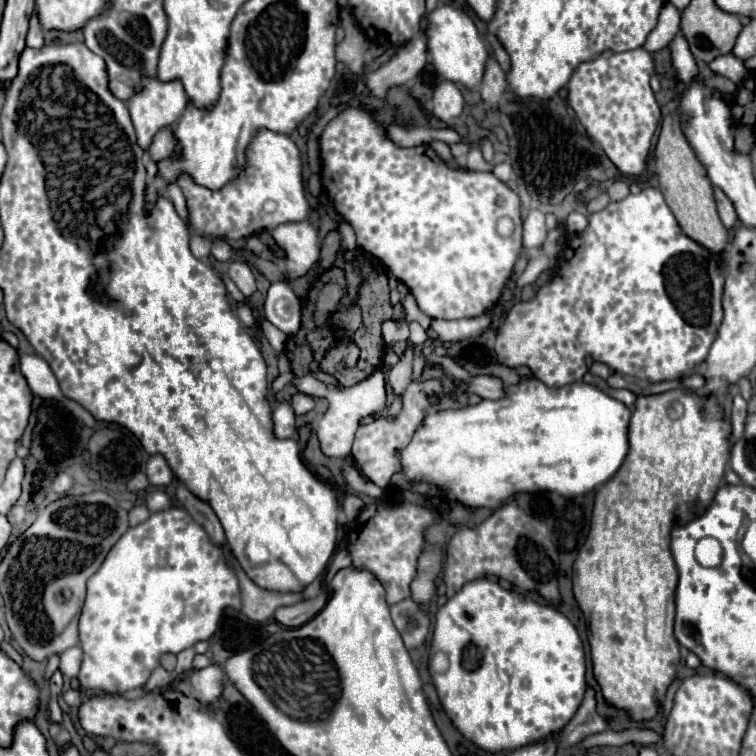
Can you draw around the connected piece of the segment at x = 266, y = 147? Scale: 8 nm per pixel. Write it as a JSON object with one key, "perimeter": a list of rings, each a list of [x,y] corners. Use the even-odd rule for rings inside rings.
{"perimeter":[[[259,130],[257,136],[253,138],[253,142],[247,148],[247,168],[231,184],[213,192],[209,188],[197,186],[189,176],[179,178],[177,184],[181,186],[185,200],[187,200],[187,208],[189,208],[189,222],[187,224],[189,224],[191,234],[215,236],[215,238],[225,238],[225,240],[239,240],[239,238],[247,238],[251,234],[257,234],[261,230],[271,232],[277,226],[287,224],[287,222],[307,220],[311,206],[305,198],[305,186],[303,186],[303,174],[301,172],[303,172],[303,164],[301,164],[299,148],[295,146],[295,142],[285,134],[277,134],[277,132],[271,132],[271,130]]]}

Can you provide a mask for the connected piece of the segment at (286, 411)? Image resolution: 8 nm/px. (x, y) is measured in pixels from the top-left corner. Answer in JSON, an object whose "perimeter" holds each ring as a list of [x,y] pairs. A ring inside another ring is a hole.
{"perimeter":[[[281,402],[273,412],[273,424],[275,424],[275,436],[277,438],[291,438],[295,434],[295,412],[291,408],[291,402]]]}

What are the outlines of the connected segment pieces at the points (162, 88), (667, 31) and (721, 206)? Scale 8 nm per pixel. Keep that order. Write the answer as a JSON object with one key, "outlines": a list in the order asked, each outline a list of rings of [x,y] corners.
{"outlines":[[[[143,78],[143,90],[137,92],[127,104],[135,132],[137,132],[137,144],[147,152],[153,142],[153,136],[161,128],[171,128],[179,120],[179,116],[185,112],[187,102],[189,100],[183,92],[181,82],[159,82],[157,78]]],[[[667,2],[659,14],[657,26],[653,28],[653,32],[649,32],[643,48],[649,52],[657,52],[657,50],[667,48],[679,32],[679,14],[681,12],[673,4]]],[[[715,188],[715,200],[717,200],[717,212],[719,212],[719,218],[721,218],[723,226],[733,228],[735,222],[737,222],[737,214],[735,214],[735,208],[733,208],[731,200],[719,188]]]]}

